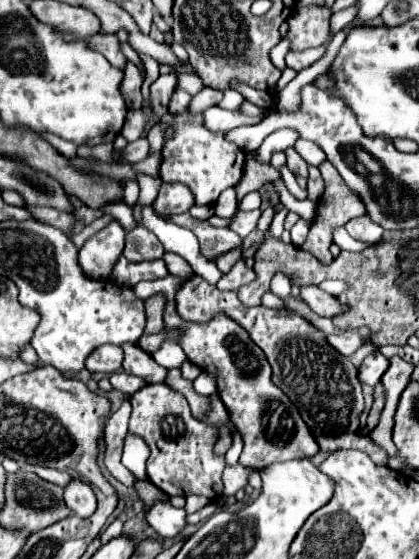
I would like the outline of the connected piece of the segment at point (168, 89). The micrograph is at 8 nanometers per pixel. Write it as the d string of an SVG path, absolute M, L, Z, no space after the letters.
M162 74L152 86L150 86L150 106L156 116L162 116L168 112L168 102L170 96L176 88L176 74Z

